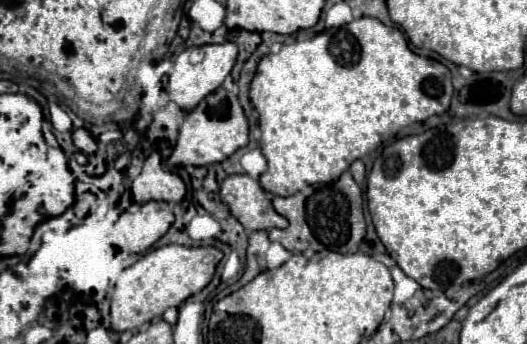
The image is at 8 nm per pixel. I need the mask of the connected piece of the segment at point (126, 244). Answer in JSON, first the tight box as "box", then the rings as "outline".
{"box":[115,202,173,252],"outline":[[[147,202],[137,212],[123,212],[115,224],[115,246],[125,252],[145,252],[173,224],[167,202]]]}

